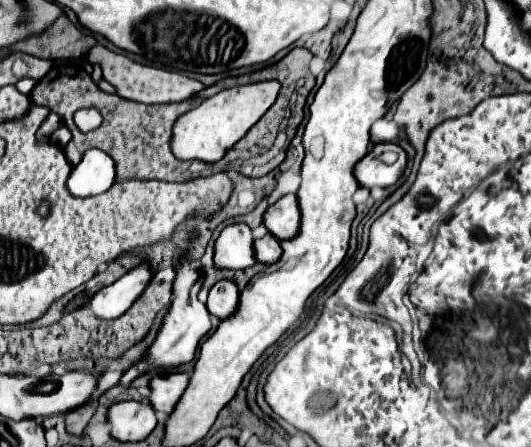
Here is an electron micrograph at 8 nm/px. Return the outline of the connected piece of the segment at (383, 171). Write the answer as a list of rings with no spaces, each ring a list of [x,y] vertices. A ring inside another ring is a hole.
[[[393,142],[375,144],[373,150],[355,166],[355,178],[359,180],[361,186],[365,186],[369,190],[375,188],[375,186],[389,188],[401,178],[405,166],[407,166],[407,154],[405,154],[405,150],[401,146],[397,146]],[[387,150],[393,150],[399,156],[395,164],[383,164],[379,160],[379,156],[383,152],[387,152]]]

